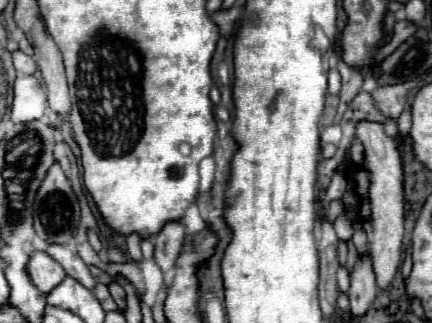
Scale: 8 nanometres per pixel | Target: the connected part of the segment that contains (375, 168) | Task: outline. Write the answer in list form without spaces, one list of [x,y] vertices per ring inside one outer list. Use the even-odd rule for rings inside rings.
[[[361,121],[357,127],[357,139],[365,145],[363,167],[371,171],[371,219],[363,223],[369,239],[369,257],[375,271],[377,287],[387,289],[401,267],[401,243],[403,243],[403,167],[401,153],[397,151],[397,139],[387,137],[381,123]]]

